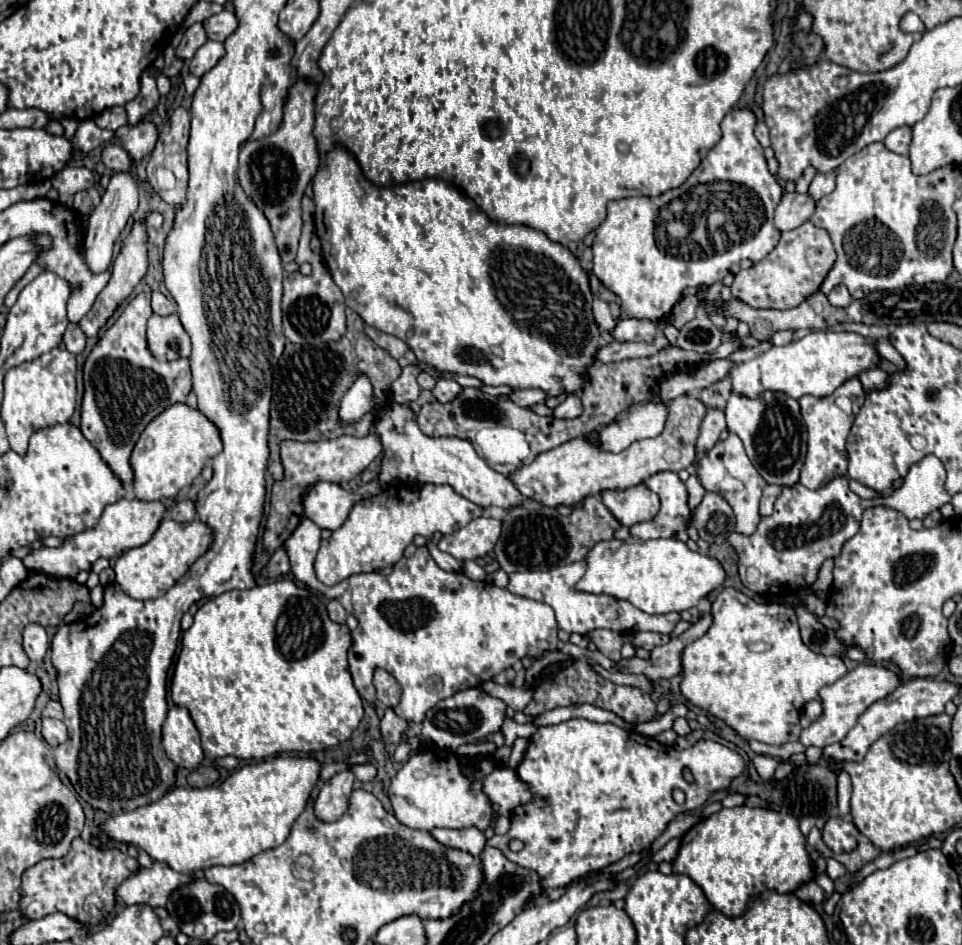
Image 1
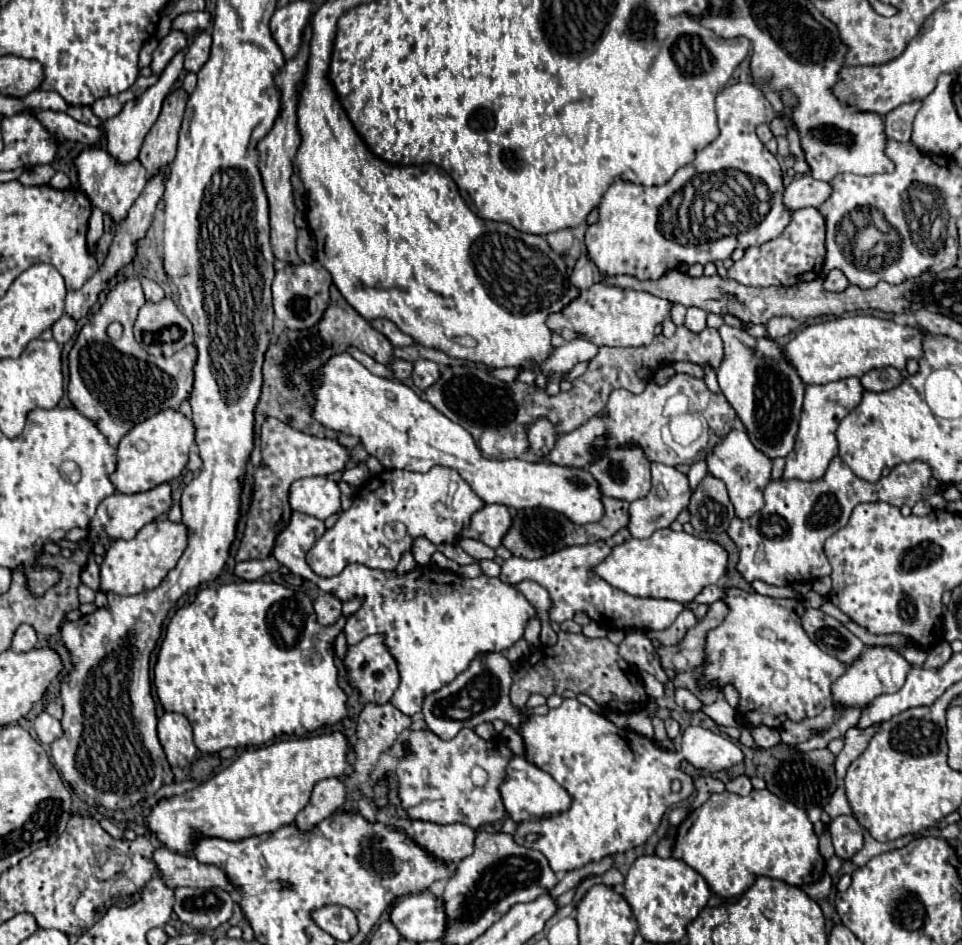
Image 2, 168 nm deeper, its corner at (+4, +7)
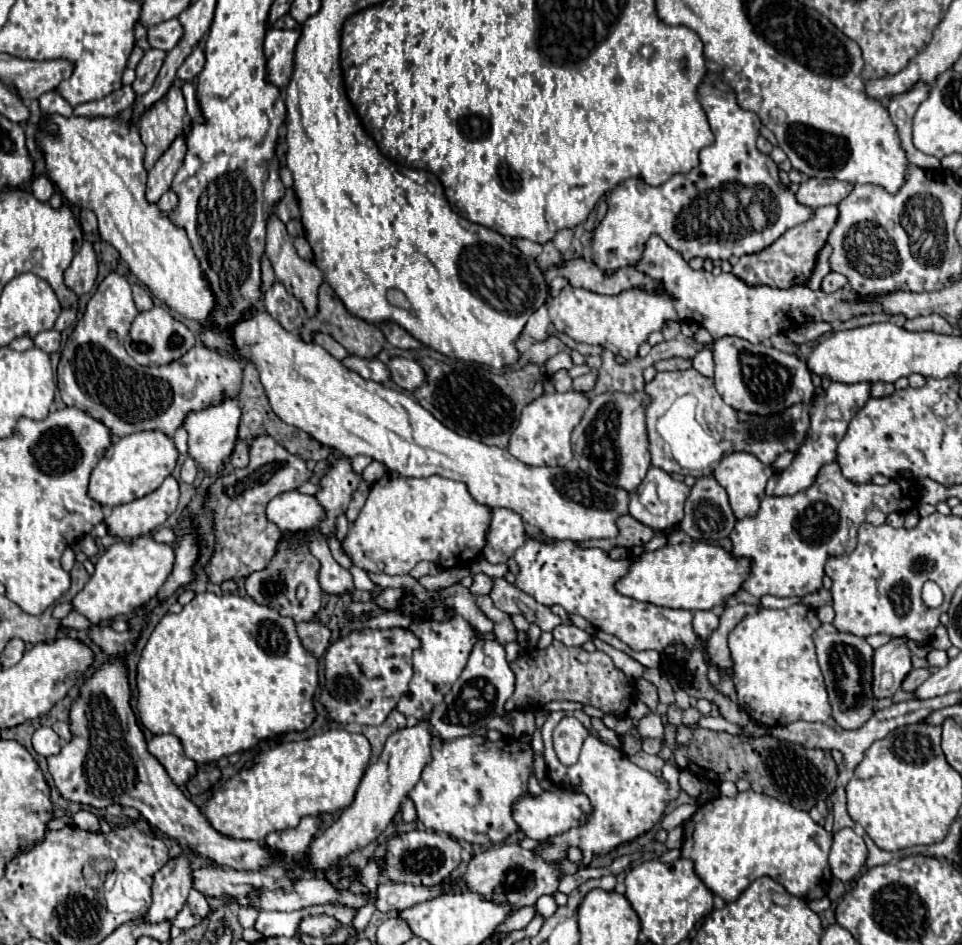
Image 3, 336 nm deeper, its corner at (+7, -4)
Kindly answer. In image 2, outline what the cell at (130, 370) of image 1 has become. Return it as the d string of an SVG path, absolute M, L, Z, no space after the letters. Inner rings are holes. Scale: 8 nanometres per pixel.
M125 277L107 293L105 303L101 305L101 309L97 313L91 315L89 323L83 325L83 329L79 331L79 335L73 343L73 349L69 353L67 395L69 395L71 403L85 417L89 417L97 423L97 427L109 439L109 445L113 445L113 447L117 447L121 437L129 429L133 429L135 423L145 421L163 409L179 409L179 405L191 395L191 389L193 389L193 367L197 361L197 347L193 343L183 347L181 351L177 351L171 357L153 357L147 351L141 351L141 347L137 347L137 343L133 339L133 323L137 319L139 307L143 307L143 305L145 305L145 297L143 297L143 289L141 289L139 279L137 277ZM113 321L119 321L123 325L123 337L119 341L111 341L107 337L107 327Z

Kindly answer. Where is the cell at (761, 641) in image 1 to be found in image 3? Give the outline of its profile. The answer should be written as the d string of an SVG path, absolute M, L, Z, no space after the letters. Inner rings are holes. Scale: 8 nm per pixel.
M794 604L784 610L758 608L754 614L744 616L730 632L728 648L734 662L732 682L740 706L756 724L766 728L782 726L788 722L786 714L794 714L794 722L824 722L832 716L812 642L812 632L818 626L816 610Z

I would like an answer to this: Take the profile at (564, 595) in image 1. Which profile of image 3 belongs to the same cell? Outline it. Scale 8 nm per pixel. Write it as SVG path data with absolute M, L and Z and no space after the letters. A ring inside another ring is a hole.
M526 540L526 544L516 550L514 560L520 566L520 572L516 574L516 586L522 592L532 594L544 606L560 604L568 614L586 618L596 630L620 638L632 650L662 652L672 642L682 642L688 648L694 646L696 636L692 630L692 612L638 602L634 598L620 596L614 590L616 580L628 572L630 560L612 560L604 550L584 550L572 540L560 540L554 544Z

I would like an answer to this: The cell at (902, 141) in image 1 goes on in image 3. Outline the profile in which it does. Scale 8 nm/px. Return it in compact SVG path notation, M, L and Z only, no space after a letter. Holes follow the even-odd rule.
M916 84L912 90L892 98L888 102L888 112L898 130L900 146L906 152L908 162L914 166L920 166L920 168L940 168L938 158L922 158L922 152L916 150L912 144L912 118L914 118L918 106L928 98L928 90L930 88L926 84Z

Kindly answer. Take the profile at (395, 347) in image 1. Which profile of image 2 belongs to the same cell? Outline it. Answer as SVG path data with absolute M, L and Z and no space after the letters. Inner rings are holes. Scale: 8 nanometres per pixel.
M375 319L375 321L371 321L371 325L377 327L377 331L381 331L395 347L413 345L413 337L409 337L407 333L403 333L395 323L391 323L387 319Z

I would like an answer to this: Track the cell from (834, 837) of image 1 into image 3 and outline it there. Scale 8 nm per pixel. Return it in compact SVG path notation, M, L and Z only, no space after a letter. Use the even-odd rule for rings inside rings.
M842 828L832 838L832 848L830 848L832 874L842 882L852 880L862 870L866 854L868 850L864 840L856 836L852 828Z

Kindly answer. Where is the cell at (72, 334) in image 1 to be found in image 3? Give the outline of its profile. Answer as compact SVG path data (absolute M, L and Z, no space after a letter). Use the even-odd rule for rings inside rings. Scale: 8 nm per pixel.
M46 330L46 332L40 332L40 334L34 338L34 344L36 344L40 350L44 350L46 354L52 354L52 352L56 352L56 350L60 348L60 340L62 340L60 332L56 332L56 330Z

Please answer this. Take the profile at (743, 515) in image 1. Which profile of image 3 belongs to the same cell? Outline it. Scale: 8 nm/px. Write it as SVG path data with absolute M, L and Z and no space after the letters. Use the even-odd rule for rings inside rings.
M726 454L714 470L714 478L728 492L736 520L758 514L760 500L766 496L766 482L774 474L772 466L762 464L754 454Z

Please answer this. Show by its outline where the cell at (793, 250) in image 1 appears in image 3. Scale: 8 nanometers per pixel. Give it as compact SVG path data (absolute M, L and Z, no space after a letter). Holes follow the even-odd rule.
M822 206L816 208L812 218L786 230L772 246L764 248L758 254L744 254L734 266L732 274L746 282L748 286L772 286L772 288L790 288L790 286L804 286L808 284L818 254L826 244L826 238L830 230L834 228L834 222L838 218L838 208L836 206Z

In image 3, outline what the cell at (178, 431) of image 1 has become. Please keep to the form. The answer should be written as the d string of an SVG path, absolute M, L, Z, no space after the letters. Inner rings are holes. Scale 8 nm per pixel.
M146 430L118 438L106 450L98 466L92 470L88 494L102 506L110 508L132 502L136 498L154 492L164 482L164 478L168 478L174 472L176 462L178 462L176 444L170 436L162 434L160 430Z

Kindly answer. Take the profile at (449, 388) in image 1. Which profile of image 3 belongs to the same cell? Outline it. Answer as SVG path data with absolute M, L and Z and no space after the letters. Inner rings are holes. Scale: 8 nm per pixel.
M394 358L388 362L388 368L392 372L392 380L408 390L408 392L414 392L418 386L424 384L426 380L426 374L422 370L422 366L414 360L406 360L406 358Z

